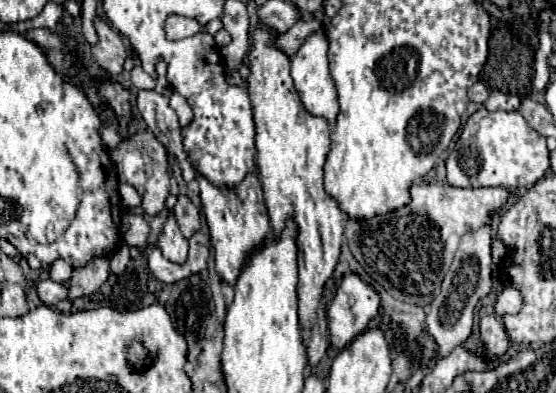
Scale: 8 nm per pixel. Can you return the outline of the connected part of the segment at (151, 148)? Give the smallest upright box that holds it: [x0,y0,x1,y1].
[112,130,170,216]

